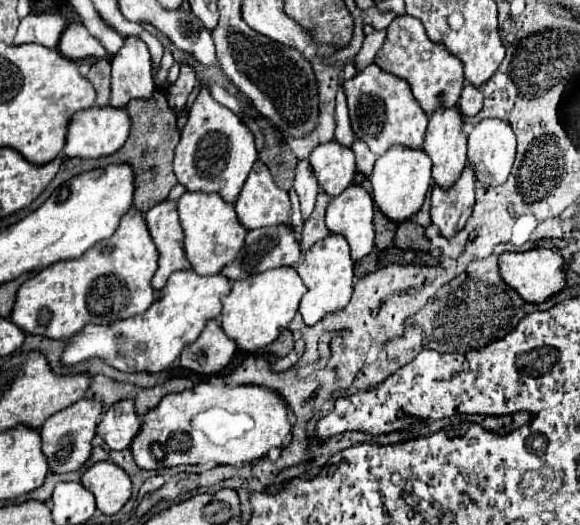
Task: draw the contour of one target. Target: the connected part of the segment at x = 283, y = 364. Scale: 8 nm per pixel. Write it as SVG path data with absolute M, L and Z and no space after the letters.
M296 340L296 346L294 346L294 350L292 350L292 352L288 352L286 356L278 358L278 360L274 362L272 370L276 370L276 372L282 372L282 370L288 370L288 368L292 368L292 366L294 366L294 364L300 360L302 352L304 352L304 340Z

